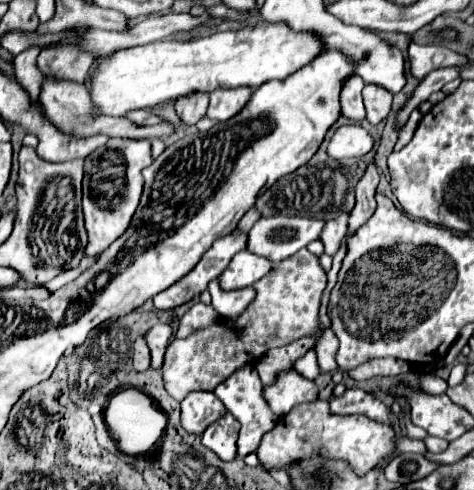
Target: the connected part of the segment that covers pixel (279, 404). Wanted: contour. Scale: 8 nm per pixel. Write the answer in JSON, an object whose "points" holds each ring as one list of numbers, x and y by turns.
{"points":[[295,370,283,372,275,384,267,386,263,392,269,408,277,416,285,416,293,406,303,402,313,402,319,396,319,388,307,378,299,376]]}

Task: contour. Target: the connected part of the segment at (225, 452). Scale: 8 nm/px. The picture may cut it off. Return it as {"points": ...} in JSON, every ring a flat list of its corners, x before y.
{"points":[[225,414,203,432,203,446,213,450,221,460,229,462,237,456,237,432,237,420,231,414]]}

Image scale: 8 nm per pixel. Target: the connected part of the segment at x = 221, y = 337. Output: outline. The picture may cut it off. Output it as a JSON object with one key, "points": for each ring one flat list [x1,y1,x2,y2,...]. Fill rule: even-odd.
{"points":[[307,248,279,262,271,274,261,278,255,288,255,298,249,308,235,319,220,317,209,328,199,328,187,338,173,338,163,362,165,390,171,398,183,400,193,390,213,392,233,372,245,364,255,364,269,348,285,346,301,336,313,334,319,326,319,302,327,284,327,274]]}

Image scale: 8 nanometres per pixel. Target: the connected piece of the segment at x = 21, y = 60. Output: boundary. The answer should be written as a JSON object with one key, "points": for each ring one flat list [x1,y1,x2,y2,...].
{"points":[[31,48,13,58,15,78,19,80,23,90,27,90,31,104,37,104,37,96,39,96,39,88,41,88,41,80,43,80,43,74,37,68,37,60,35,60,37,54,39,54,39,50]]}

